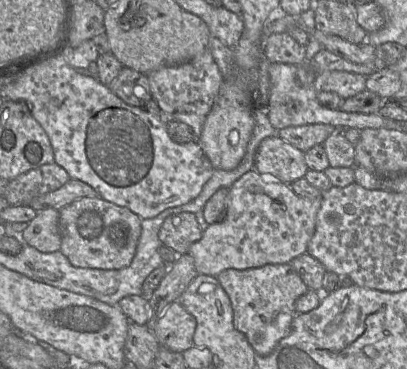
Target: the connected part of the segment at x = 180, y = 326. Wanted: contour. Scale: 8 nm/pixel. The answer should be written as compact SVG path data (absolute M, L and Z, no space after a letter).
M178 301L171 303L157 320L153 333L161 347L183 353L194 346L196 320Z

